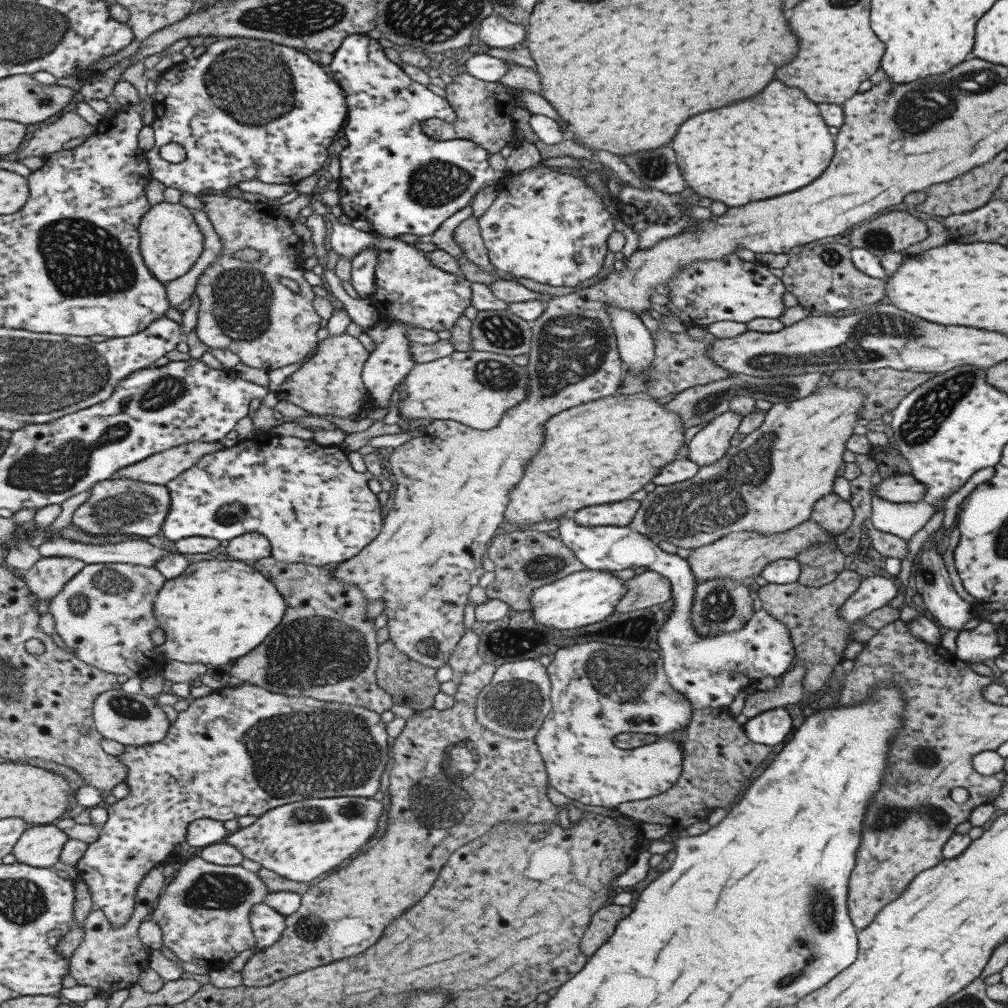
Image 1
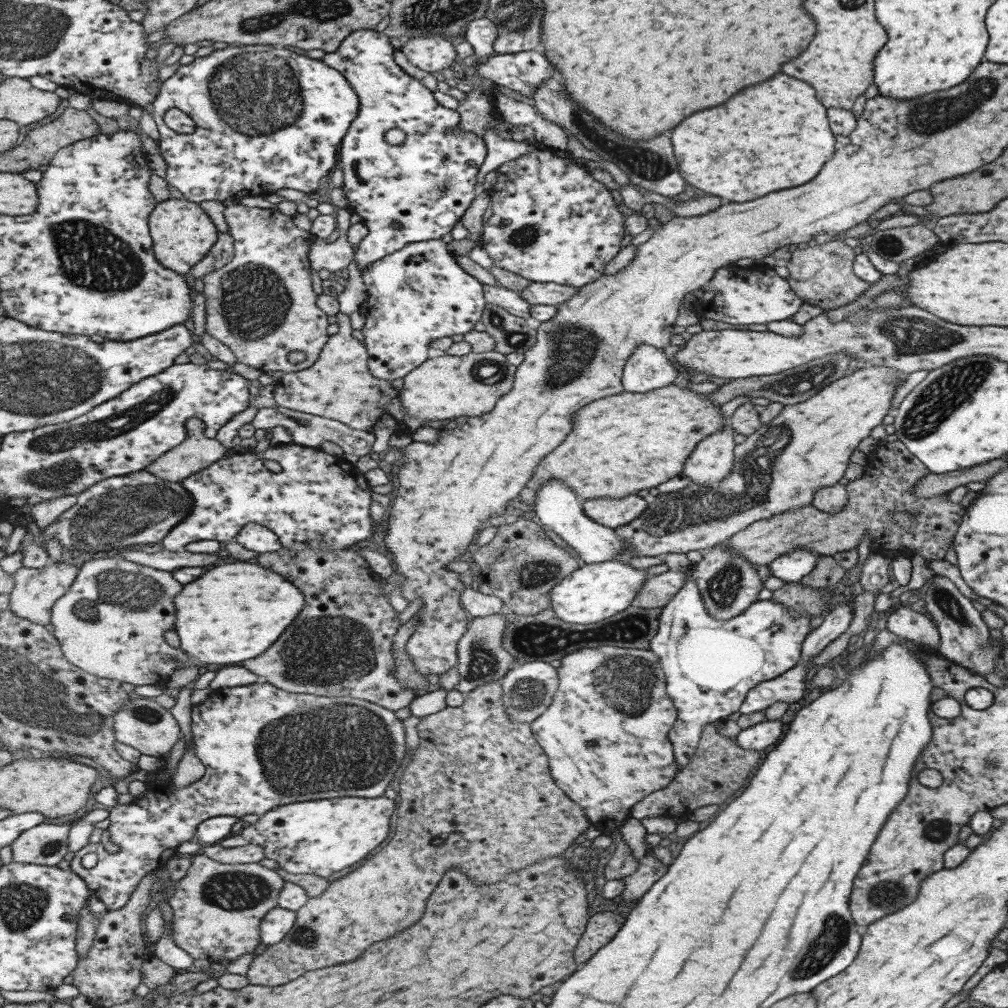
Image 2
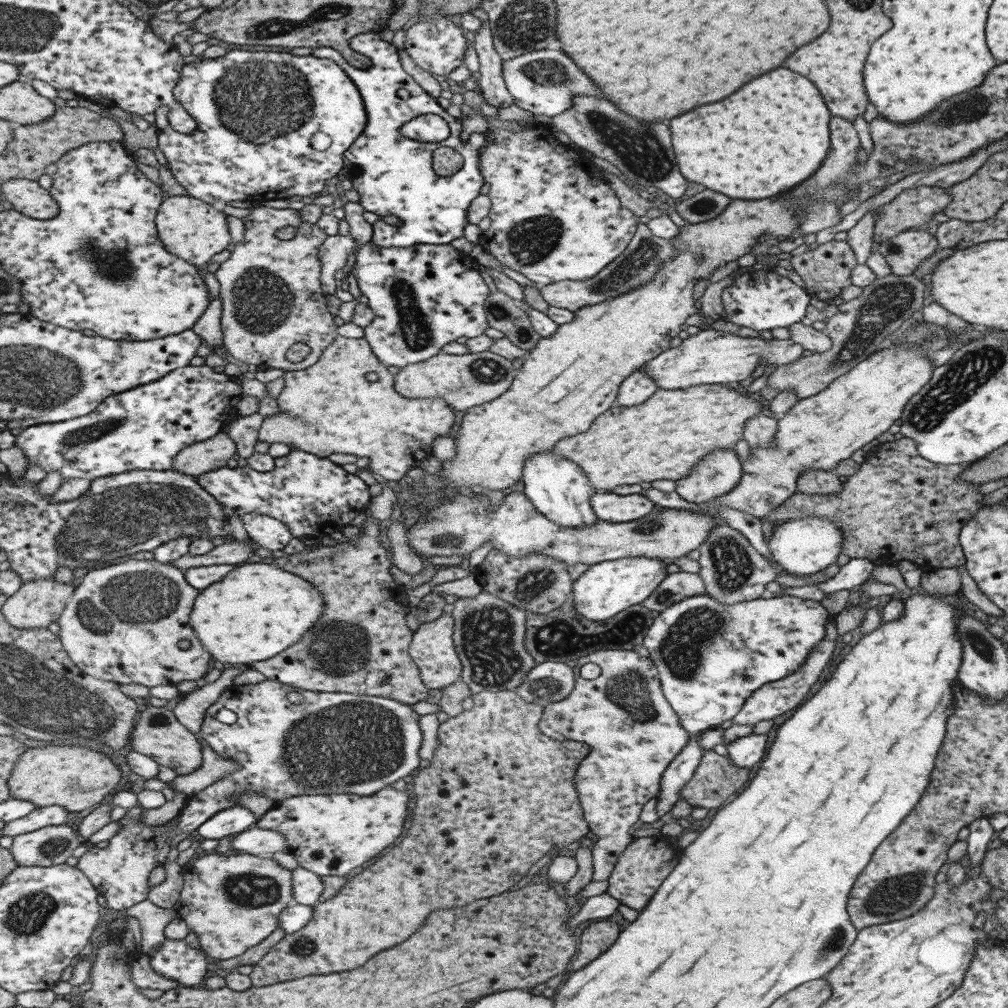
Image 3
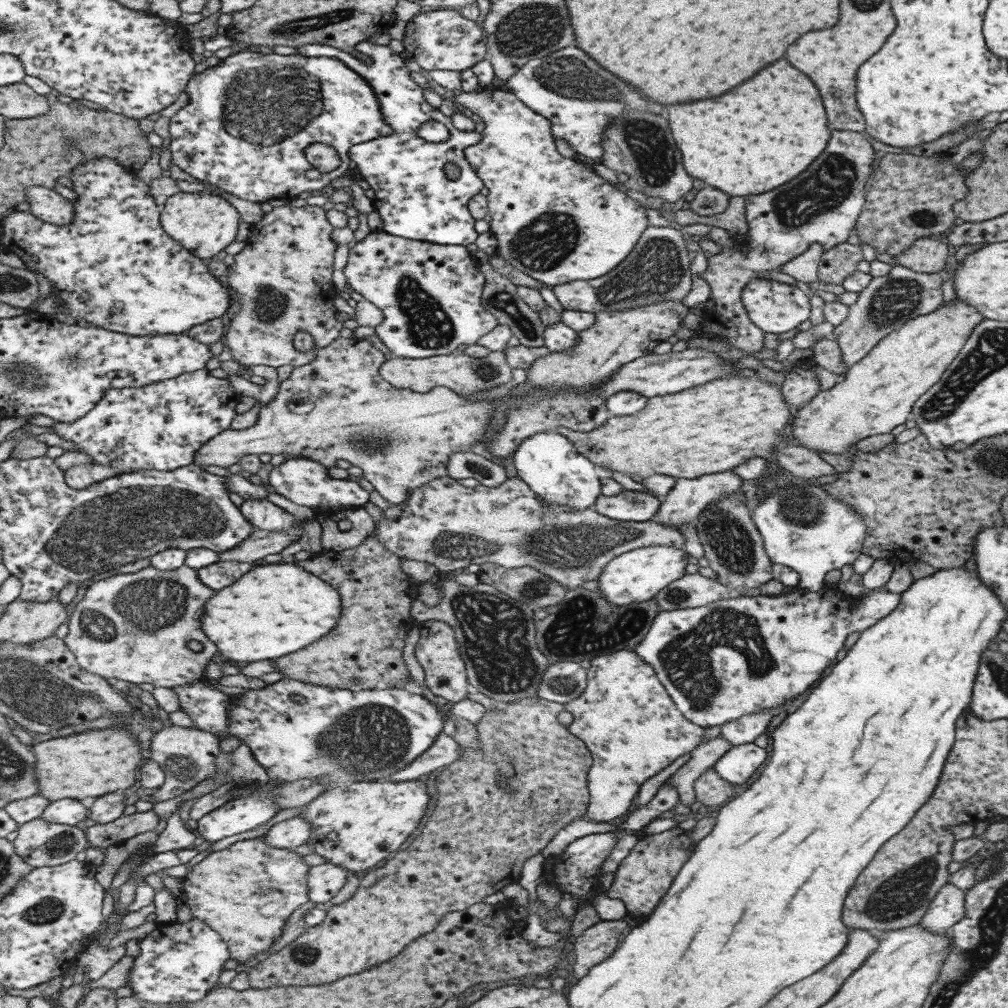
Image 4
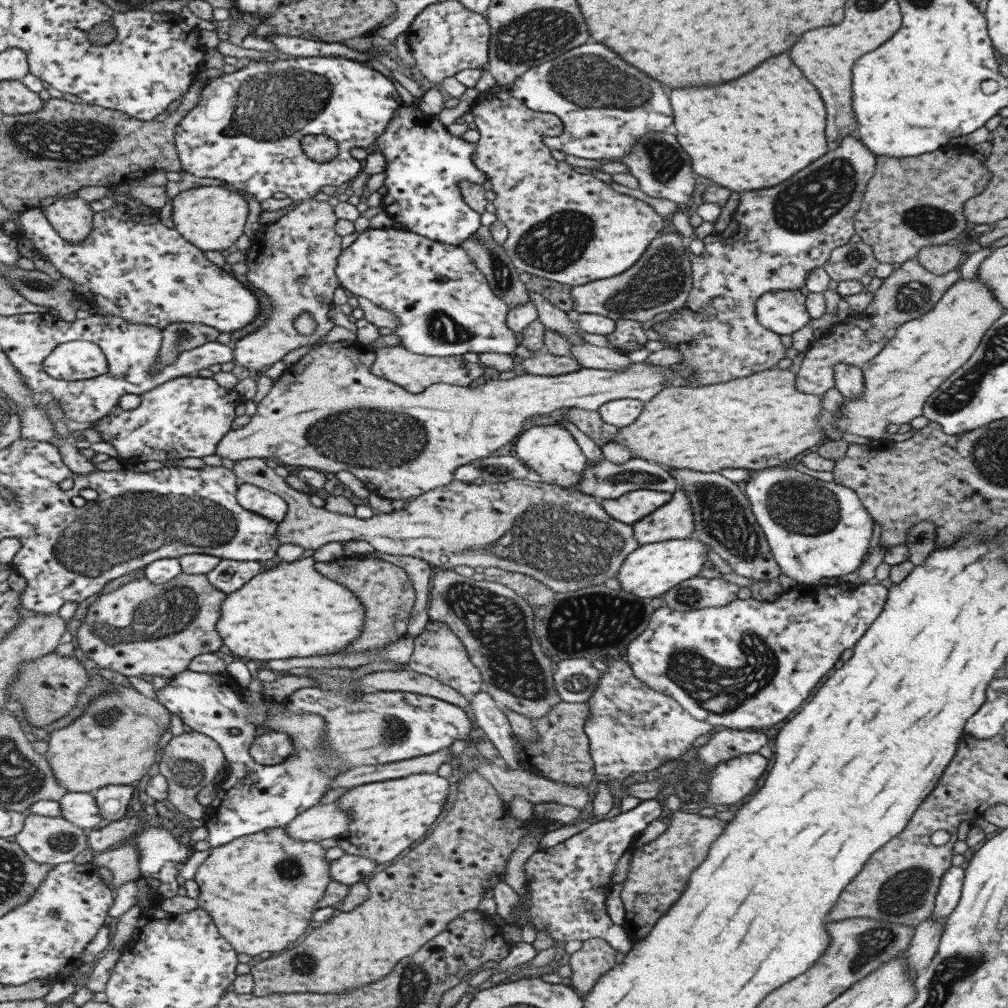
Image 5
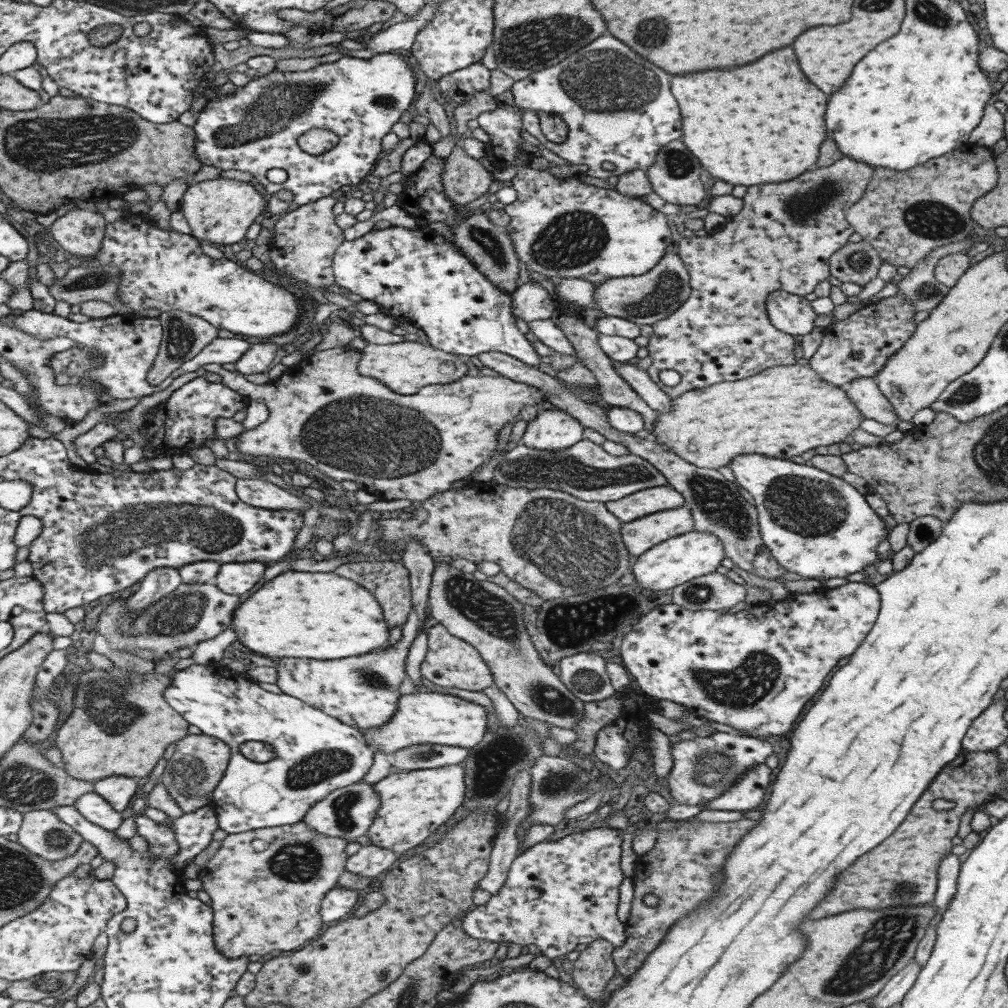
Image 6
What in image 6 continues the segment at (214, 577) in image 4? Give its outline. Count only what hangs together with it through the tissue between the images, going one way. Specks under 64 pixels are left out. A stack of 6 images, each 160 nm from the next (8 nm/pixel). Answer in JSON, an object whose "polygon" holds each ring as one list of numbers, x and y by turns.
{"polygon":[[231,562,222,564,214,584,227,594,251,594,263,583,265,563]]}

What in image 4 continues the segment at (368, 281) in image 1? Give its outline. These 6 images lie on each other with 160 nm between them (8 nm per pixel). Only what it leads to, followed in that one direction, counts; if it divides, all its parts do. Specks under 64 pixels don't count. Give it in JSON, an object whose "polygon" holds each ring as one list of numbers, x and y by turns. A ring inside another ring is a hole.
{"polygon":[[365,39,358,43,355,48,357,52,367,56,371,64,364,64,363,61,347,55,344,50,327,44,306,44,301,47,300,51,302,56,307,56,307,58,327,56,327,58,335,58,335,60,341,60,345,64,351,64,351,68,355,68,355,73,359,72,359,77,363,76,363,80,367,80,367,85,375,88,375,96,379,96,379,104,383,104,383,120,387,120,386,124,391,128,391,135,350,146,351,162,355,164,359,178,365,180,373,191,372,201,375,203,374,211,381,218,381,231,393,236,431,244,465,246,474,243,475,237,478,235,473,230,475,220,469,214,466,206,468,201,475,197,484,186,481,179,477,178,470,164,465,160,464,150,468,146,477,144,480,134,475,131,461,132,455,130,450,118,444,116,439,109,427,104,422,96,422,89,409,76,409,71,403,60,388,45,377,45],[427,120,435,120,435,122,445,126,449,134,445,142,425,142,417,137,417,128]]}

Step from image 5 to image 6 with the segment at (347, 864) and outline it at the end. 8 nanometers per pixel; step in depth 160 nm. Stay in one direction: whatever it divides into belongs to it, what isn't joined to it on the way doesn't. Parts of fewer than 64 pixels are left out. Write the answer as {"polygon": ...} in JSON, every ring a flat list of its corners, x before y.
{"polygon":[[370,844,359,847,357,852,347,859,346,870,367,878,377,877,389,869,398,857,397,852]]}

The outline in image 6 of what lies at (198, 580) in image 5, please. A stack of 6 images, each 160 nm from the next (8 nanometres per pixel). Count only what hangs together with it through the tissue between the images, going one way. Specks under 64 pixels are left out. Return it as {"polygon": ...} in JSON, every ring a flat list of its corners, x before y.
{"polygon":[[214,582,207,584,183,584,177,590,159,600,159,604,147,608,133,622,127,622,127,599,118,599,99,615,97,632,102,634,113,649,123,652,148,648,156,654,157,662,169,658,180,648,194,647,203,640,217,638,234,622,234,615,241,604,241,596,227,594]]}

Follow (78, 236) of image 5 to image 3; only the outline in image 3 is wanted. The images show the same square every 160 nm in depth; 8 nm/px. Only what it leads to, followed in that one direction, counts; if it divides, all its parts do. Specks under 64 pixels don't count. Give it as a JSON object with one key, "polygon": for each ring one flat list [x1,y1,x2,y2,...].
{"polygon":[[9,179,2,184,3,195,11,203,15,211,24,213,37,220,49,220,55,218,61,209,55,198,51,197,49,189,43,188,39,181,29,179]]}

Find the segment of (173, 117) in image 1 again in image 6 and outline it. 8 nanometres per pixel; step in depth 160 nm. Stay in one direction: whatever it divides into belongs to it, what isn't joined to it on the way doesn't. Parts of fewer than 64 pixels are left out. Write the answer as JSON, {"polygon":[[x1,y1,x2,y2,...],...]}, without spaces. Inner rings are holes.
{"polygon":[[380,52,371,56,368,60,362,60,361,58,352,58,349,56,344,56,341,59,331,62,331,64,321,64,310,70,299,70,299,72,277,72,272,71,271,73,257,78,256,80,250,80,245,86,236,88,234,94,230,96,219,96,206,104,206,107,202,109,198,114,195,115,196,123,193,128,195,128,195,133,197,133,196,142,196,153,198,154,198,159,205,166,215,166,220,168,220,170,241,170,241,172,250,172,254,178,258,181,258,184,264,187,265,194,275,195,279,190,288,190,294,196,294,202,299,206,311,205,323,198,330,197,333,192,340,190,343,186,350,184,357,184,365,174,367,170,371,168,371,164,375,162,377,154,381,152,381,138,385,134,389,134,391,126,399,120,401,112,405,112,409,108,409,102,413,102,415,98,415,79,414,74,411,71,411,66,406,62,407,58,405,56,395,56,395,54],[313,112,321,114,321,129,328,129,339,135,339,144,330,151,327,151,319,156,313,156,311,153,305,152,298,143,299,140,304,136,303,134,287,134,287,128,291,130,305,130,303,126,309,124,309,114,313,116],[271,168,282,168,287,172,287,179,282,183,275,184,267,180,267,172]]}

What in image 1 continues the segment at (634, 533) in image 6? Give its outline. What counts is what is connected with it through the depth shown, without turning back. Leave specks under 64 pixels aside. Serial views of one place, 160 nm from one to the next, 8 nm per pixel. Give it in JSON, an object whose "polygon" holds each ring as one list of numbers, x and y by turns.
{"polygon":[[731,410,716,415,690,438,685,458,692,460,698,467,719,460,730,447,729,439,736,432,741,419,740,414]]}

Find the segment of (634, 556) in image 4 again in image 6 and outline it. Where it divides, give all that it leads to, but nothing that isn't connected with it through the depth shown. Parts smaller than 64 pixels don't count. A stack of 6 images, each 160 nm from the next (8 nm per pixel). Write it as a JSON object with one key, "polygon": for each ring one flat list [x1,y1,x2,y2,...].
{"polygon":[[693,530,655,544,647,552,643,552,633,562,631,574,637,587,653,592,663,591,673,589,687,580,715,572,724,558,723,546,717,537,708,532]]}

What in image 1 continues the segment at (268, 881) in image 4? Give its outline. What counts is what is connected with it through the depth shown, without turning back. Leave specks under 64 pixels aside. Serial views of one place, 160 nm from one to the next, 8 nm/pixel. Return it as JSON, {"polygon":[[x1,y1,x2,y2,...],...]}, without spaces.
{"polygon":[[193,856,169,880,150,918,160,924,163,944,178,959,215,971,227,967,239,952,256,946,250,914,255,905,265,903,269,893,256,872,240,865,221,866]]}

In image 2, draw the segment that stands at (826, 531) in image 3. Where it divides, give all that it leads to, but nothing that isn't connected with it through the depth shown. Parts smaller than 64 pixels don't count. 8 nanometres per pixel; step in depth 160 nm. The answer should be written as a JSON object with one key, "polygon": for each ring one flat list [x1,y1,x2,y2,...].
{"polygon":[[793,549,791,553,779,556,768,565,771,576,784,583,798,583,815,568,816,560,821,555,811,553,807,549]]}

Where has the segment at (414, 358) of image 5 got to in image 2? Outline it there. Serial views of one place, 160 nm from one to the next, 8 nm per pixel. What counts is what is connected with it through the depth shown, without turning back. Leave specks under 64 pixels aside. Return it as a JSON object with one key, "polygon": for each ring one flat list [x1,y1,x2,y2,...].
{"polygon":[[496,351,470,352,463,356,445,354,425,359,402,378,403,385,400,393,402,409,406,412,406,428,414,431,422,422,428,420,447,420,447,418,453,419,459,416,486,414,494,407,500,396,511,390,515,370,516,366,509,364,505,359,505,355]]}

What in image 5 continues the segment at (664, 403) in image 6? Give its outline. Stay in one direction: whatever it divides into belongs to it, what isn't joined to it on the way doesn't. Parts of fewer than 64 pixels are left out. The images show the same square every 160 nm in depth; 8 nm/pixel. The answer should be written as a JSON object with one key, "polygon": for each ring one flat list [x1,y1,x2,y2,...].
{"polygon":[[571,343,569,356,574,358,583,368,607,370,623,370,631,362,625,354,619,354,607,347,593,346,589,343]]}

